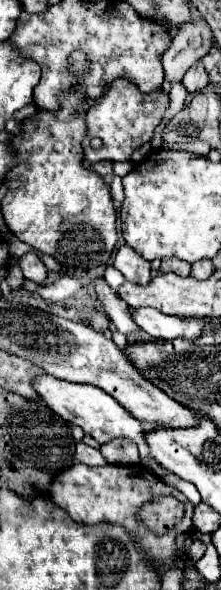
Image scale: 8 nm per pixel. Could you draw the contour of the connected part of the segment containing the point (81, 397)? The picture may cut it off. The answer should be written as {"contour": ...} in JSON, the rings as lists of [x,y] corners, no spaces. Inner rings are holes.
{"contour":[[[41,374],[33,380],[33,390],[37,392],[37,396],[53,410],[57,412],[63,420],[67,420],[69,424],[75,424],[75,426],[81,426],[85,434],[89,434],[91,438],[95,438],[99,444],[107,444],[115,438],[129,438],[129,440],[135,440],[139,450],[140,460],[144,466],[151,469],[151,471],[160,477],[166,484],[182,492],[187,499],[194,505],[198,505],[201,502],[201,496],[197,488],[190,482],[181,480],[178,476],[175,476],[172,472],[163,468],[157,464],[153,458],[149,456],[148,446],[141,436],[143,432],[143,422],[135,420],[115,398],[111,398],[107,392],[103,392],[101,388],[93,388],[89,384],[71,384],[71,382],[65,382],[65,380],[59,380],[55,376],[47,376],[47,374]]]}

